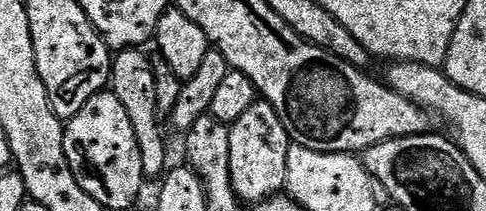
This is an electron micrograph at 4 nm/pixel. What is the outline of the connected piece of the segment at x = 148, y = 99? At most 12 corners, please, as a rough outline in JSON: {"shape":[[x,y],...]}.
{"shape":[[119,49],[109,88],[124,103],[147,178],[167,172],[156,75],[142,49]]}

